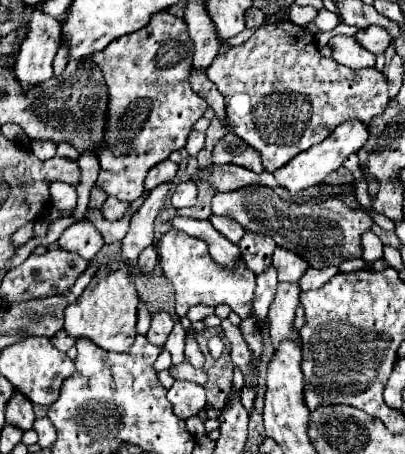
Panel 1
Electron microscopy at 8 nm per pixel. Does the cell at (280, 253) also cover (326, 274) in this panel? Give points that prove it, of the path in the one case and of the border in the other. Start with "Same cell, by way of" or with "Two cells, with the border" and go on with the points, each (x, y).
Two cells, with the border (299, 283), (299, 280), (303, 277), (303, 274), (305, 274), (305, 272), (310, 267)

